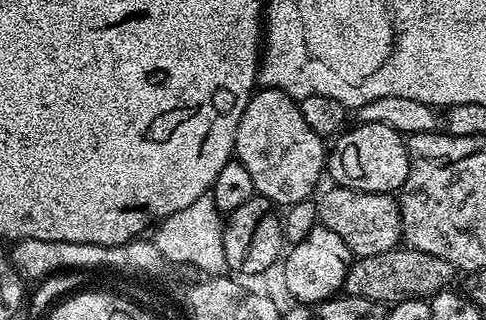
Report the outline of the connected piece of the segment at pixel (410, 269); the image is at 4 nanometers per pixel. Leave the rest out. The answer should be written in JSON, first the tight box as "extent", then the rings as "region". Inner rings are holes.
{"extent":[343,246,455,304],"region":[[[398,246],[377,256],[354,259],[343,282],[348,297],[371,299],[374,302],[394,304],[411,298],[426,298],[446,289],[455,276],[454,267],[441,257],[431,256],[408,246]]]}

